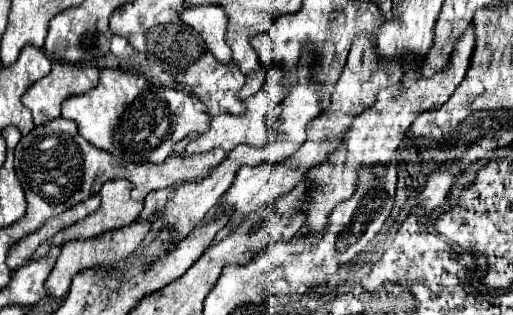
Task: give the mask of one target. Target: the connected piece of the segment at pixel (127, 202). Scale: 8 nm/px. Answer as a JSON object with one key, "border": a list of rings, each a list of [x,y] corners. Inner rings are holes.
{"border":[[[127,180],[105,182],[103,188],[101,188],[101,206],[99,206],[99,210],[97,210],[95,214],[91,214],[87,220],[83,220],[83,222],[79,222],[79,224],[75,224],[75,226],[69,226],[67,230],[61,230],[61,232],[55,234],[51,240],[47,240],[43,246],[39,246],[39,250],[35,252],[35,258],[33,258],[33,260],[43,258],[43,256],[51,250],[51,246],[61,246],[61,244],[65,244],[65,242],[79,240],[79,238],[83,238],[83,240],[97,238],[97,236],[101,236],[101,234],[105,234],[105,232],[109,232],[109,230],[119,230],[119,228],[123,228],[123,226],[133,224],[133,222],[137,220],[139,212],[143,210],[143,202],[133,200],[133,198],[131,198],[131,190],[133,190],[133,186],[131,186],[131,182],[127,182]]]}

